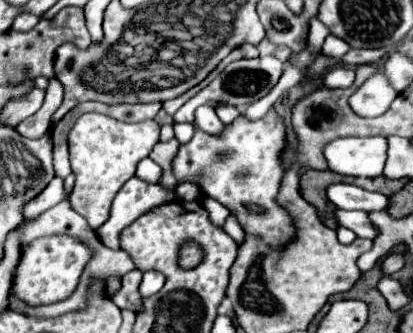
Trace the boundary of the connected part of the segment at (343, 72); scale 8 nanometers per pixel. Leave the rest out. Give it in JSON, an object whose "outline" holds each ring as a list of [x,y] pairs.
{"outline":[[[350,66],[332,68],[324,76],[326,88],[348,88],[348,86],[352,86],[352,82],[354,82],[354,68],[350,68]]]}

